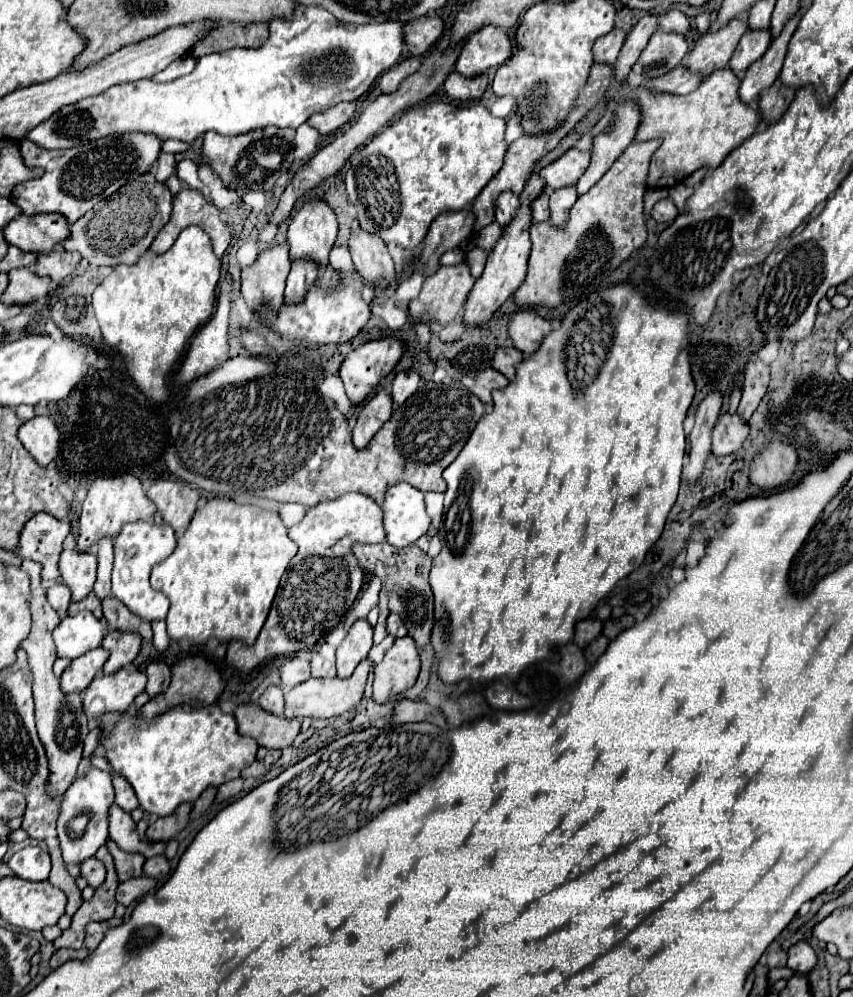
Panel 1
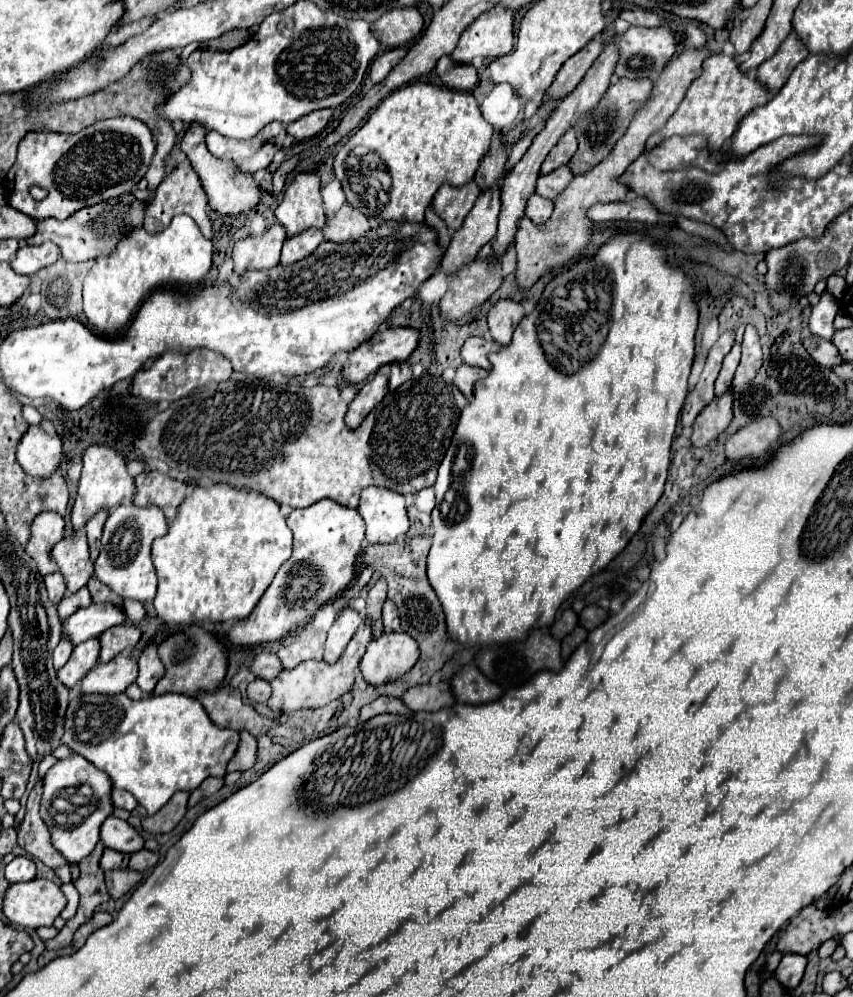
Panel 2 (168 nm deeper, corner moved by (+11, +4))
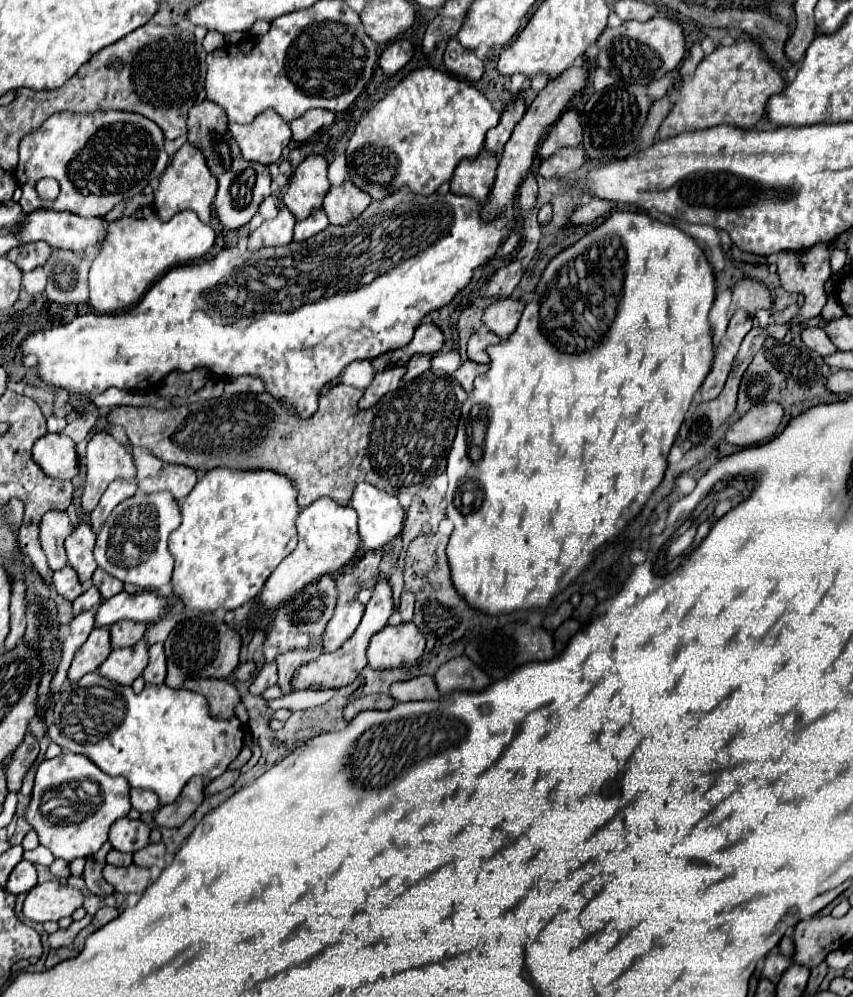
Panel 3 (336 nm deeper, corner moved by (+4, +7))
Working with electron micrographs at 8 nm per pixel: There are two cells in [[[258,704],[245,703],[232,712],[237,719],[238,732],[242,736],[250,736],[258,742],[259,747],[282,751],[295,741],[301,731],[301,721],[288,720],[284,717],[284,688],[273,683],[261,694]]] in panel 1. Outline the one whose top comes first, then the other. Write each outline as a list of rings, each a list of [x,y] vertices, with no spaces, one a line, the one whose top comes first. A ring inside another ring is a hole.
[[[273,683],[261,694],[258,700],[258,706],[264,711],[275,714],[275,716],[284,716],[284,688]]]
[[[252,702],[238,706],[232,713],[237,719],[238,732],[254,738],[259,747],[282,751],[291,746],[301,731],[301,721],[275,716]]]

